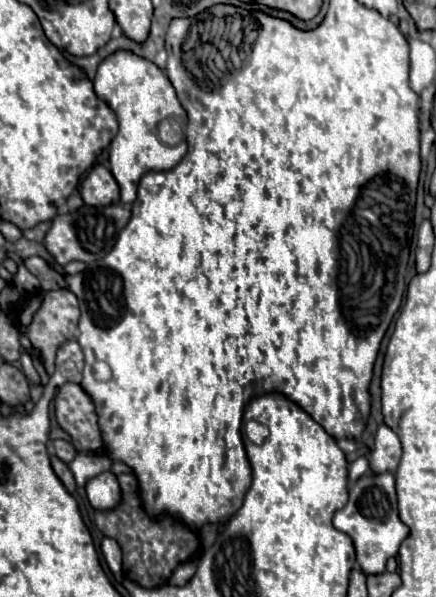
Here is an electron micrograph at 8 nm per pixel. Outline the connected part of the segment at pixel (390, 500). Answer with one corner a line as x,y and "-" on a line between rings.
367,471
357,479
357,483
349,491
349,501
343,509
339,509
333,517
333,527
347,533
353,539
357,563
361,565
365,575
383,573
389,557
397,555
401,541
409,535
409,527
401,523
397,511
397,493
395,493
395,475
393,473
373,473

